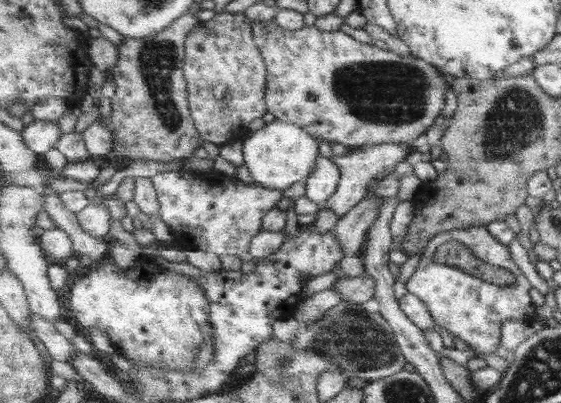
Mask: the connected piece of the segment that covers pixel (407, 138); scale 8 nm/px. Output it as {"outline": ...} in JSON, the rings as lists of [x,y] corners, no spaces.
{"outline":[[[272,19],[269,21],[256,21],[254,22],[254,37],[255,43],[258,45],[260,52],[263,55],[263,59],[267,64],[267,112],[272,113],[276,119],[284,121],[286,123],[299,125],[303,129],[315,136],[317,140],[324,140],[330,143],[344,144],[349,148],[366,147],[367,145],[376,144],[388,144],[393,142],[394,144],[414,144],[418,136],[425,134],[426,129],[430,128],[436,118],[442,114],[446,108],[447,92],[452,90],[452,86],[448,85],[448,82],[444,80],[444,72],[440,72],[434,64],[430,64],[426,60],[416,58],[414,55],[402,56],[397,53],[393,48],[382,50],[378,46],[371,44],[365,44],[352,38],[346,34],[337,30],[336,32],[326,32],[320,30],[316,25],[305,26],[297,31],[291,31],[287,28],[282,28],[278,24],[278,21]]]}

